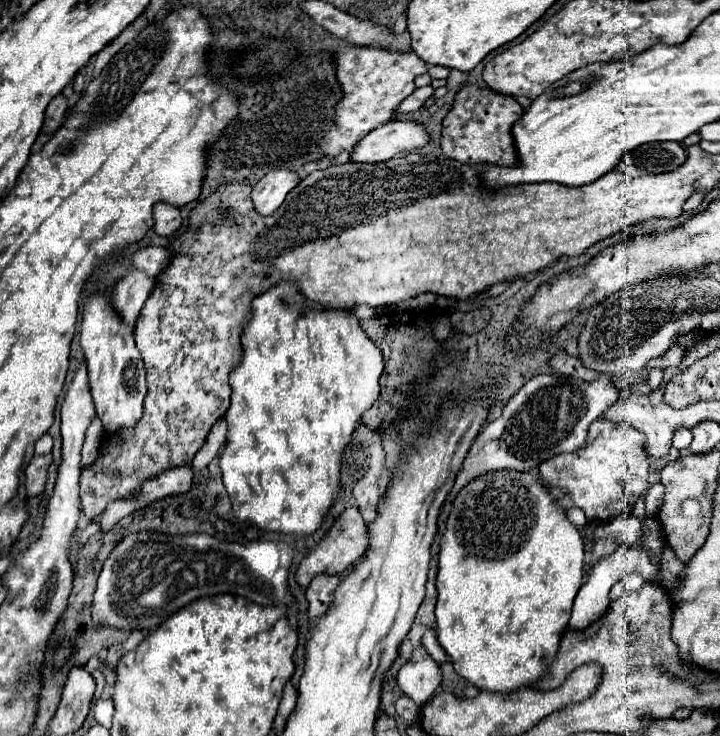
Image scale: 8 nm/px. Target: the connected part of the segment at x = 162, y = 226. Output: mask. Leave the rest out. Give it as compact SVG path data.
M158 202L158 206L154 206L154 230L160 236L174 236L178 232L182 224L180 218L180 210L172 204L166 202Z

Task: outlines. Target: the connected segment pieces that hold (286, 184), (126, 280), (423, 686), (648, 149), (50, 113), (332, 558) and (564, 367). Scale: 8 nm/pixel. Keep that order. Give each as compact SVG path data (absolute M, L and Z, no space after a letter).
M290 168L270 170L252 190L256 210L260 214L272 214L298 182L300 182L300 176L296 174L296 170L290 170Z
M132 268L112 290L112 300L116 302L114 308L120 308L126 322L134 324L146 298L150 296L150 290L154 290L154 280L150 280L144 270Z
M422 650L398 672L398 686L406 696L410 696L418 704L426 704L432 698L434 690L440 686L440 682L440 666Z
M656 142L644 144L632 152L626 152L616 166L616 170L628 176L650 176L650 174L666 174L682 166L686 160L686 152L678 142Z
M58 94L46 108L46 118L44 118L44 126L42 132L46 134L54 134L64 120L64 114L68 110L68 98L64 94Z
M346 508L342 512L342 516L334 522L334 526L330 528L330 532L326 534L326 538L300 562L298 570L296 570L296 582L306 588L310 584L310 580L318 574L342 574L344 570L348 570L352 564L356 564L358 560L362 560L366 548L368 548L368 524L364 522L362 514L358 512L358 508Z
M566 352L562 354L556 354L552 358L552 368L558 372L558 374L566 374L566 376L576 376L576 378L584 378L584 380L594 380L594 378L600 378L600 376L608 376L614 384L620 382L620 376L614 376L614 374L600 374L600 372L594 372L590 368L584 366L582 360L574 358L574 356L568 356Z

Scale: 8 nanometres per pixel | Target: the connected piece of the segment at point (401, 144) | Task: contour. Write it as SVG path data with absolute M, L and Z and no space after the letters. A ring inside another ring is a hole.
M390 120L362 138L352 150L354 162L386 162L400 152L414 152L430 144L430 130L422 122Z

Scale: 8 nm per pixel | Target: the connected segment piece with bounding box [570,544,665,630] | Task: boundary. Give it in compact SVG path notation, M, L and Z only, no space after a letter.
M620 544L612 554L604 556L602 560L598 560L596 564L592 564L590 572L586 574L586 582L582 584L576 600L574 600L574 610L572 610L572 618L570 618L570 628L572 630L582 630L590 624L594 624L608 608L610 608L610 588L622 580L626 574L638 572L644 576L644 580L652 580L652 583L658 584L665 588L665 580L660 574L661 565L655 565L650 562L648 552L638 550L638 546L628 546L628 544Z

